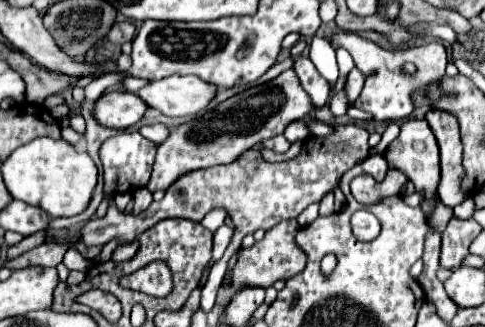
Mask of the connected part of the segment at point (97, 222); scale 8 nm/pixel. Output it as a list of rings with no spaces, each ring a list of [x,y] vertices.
[[[347,123],[347,125],[335,125],[333,135],[307,139],[299,157],[285,163],[267,163],[257,149],[245,151],[235,163],[215,165],[203,171],[191,171],[191,175],[181,175],[175,183],[171,183],[171,187],[165,191],[165,197],[161,201],[153,201],[151,207],[137,217],[121,213],[117,209],[114,196],[110,195],[105,217],[93,219],[91,223],[87,223],[79,233],[79,241],[85,247],[93,247],[93,245],[105,245],[115,235],[119,235],[119,245],[131,243],[135,235],[147,231],[151,225],[155,225],[161,219],[185,217],[191,221],[201,221],[207,211],[211,211],[213,207],[225,207],[229,217],[233,219],[235,237],[233,237],[233,243],[227,247],[225,255],[211,267],[201,291],[201,309],[211,311],[211,307],[215,305],[217,291],[221,287],[221,279],[227,269],[227,261],[241,247],[241,239],[249,233],[255,233],[257,229],[267,231],[283,219],[299,217],[299,213],[307,205],[321,201],[323,195],[335,187],[335,181],[345,171],[349,171],[359,159],[367,157],[367,151],[369,151],[367,139],[369,139],[369,133],[363,127]]]

